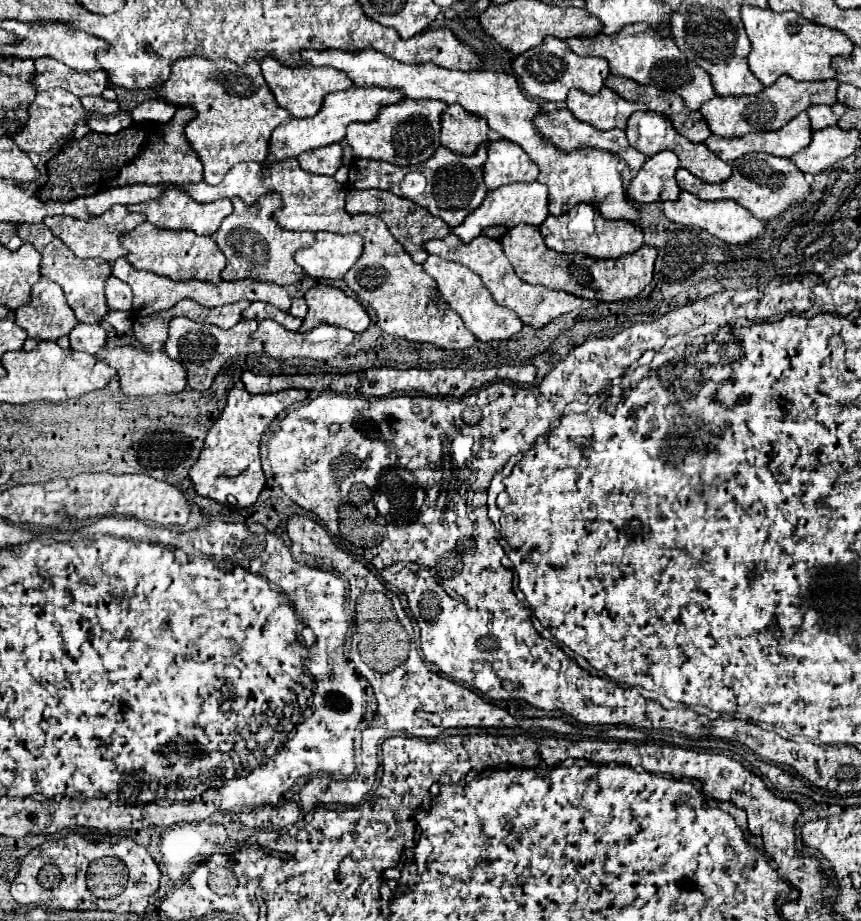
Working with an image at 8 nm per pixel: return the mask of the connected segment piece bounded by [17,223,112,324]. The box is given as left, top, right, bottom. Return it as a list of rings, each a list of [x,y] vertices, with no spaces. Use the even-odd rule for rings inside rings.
[[[44,223],[19,224],[17,232],[24,242],[33,244],[36,250],[44,256],[44,260],[42,260],[42,276],[62,286],[70,308],[76,312],[76,318],[80,322],[88,322],[88,324],[102,322],[102,318],[110,312],[110,308],[106,304],[106,296],[104,296],[104,282],[112,274],[110,262],[100,260],[100,258],[92,258],[92,260],[76,258],[74,252],[64,242],[60,242],[50,232],[50,229],[44,226]]]

